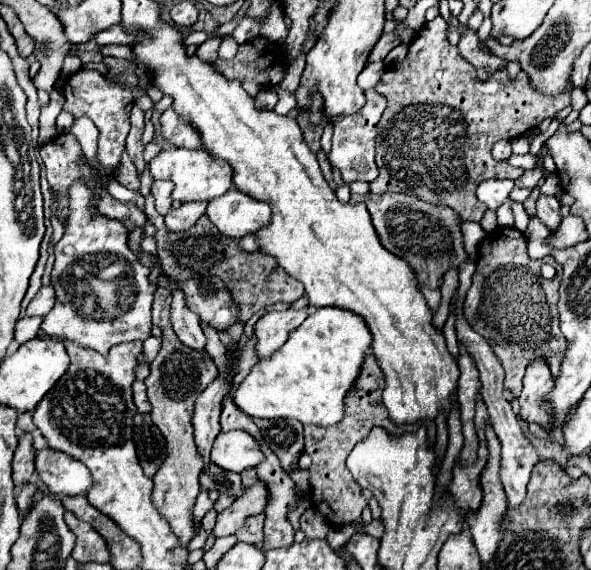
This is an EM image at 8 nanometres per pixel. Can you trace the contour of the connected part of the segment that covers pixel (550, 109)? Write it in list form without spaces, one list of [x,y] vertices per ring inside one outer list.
[[[438,19],[428,21],[414,41],[408,47],[404,61],[392,65],[376,85],[376,91],[388,99],[388,107],[380,119],[378,137],[376,137],[376,165],[380,175],[370,183],[372,193],[404,191],[414,193],[430,203],[444,203],[452,207],[464,221],[480,221],[486,207],[476,197],[476,187],[484,179],[518,179],[524,169],[512,167],[506,161],[496,161],[490,153],[492,145],[500,139],[520,137],[524,131],[540,127],[544,119],[554,117],[558,111],[570,105],[570,93],[558,97],[544,97],[532,89],[528,77],[520,73],[516,79],[510,79],[506,69],[496,71],[488,81],[476,77],[476,69],[462,59],[458,47],[452,47],[446,39],[446,21]]]

